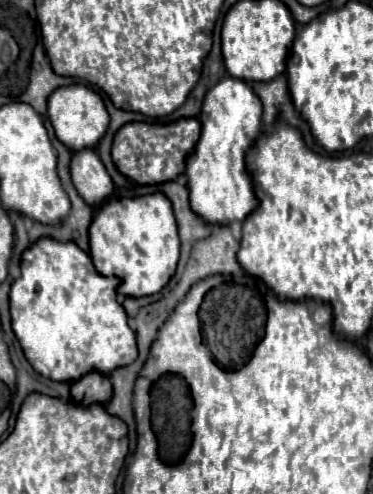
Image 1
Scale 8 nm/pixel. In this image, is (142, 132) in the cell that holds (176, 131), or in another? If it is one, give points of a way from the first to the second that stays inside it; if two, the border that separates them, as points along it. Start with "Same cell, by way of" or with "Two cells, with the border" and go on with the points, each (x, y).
Same cell, by way of (159, 131)

